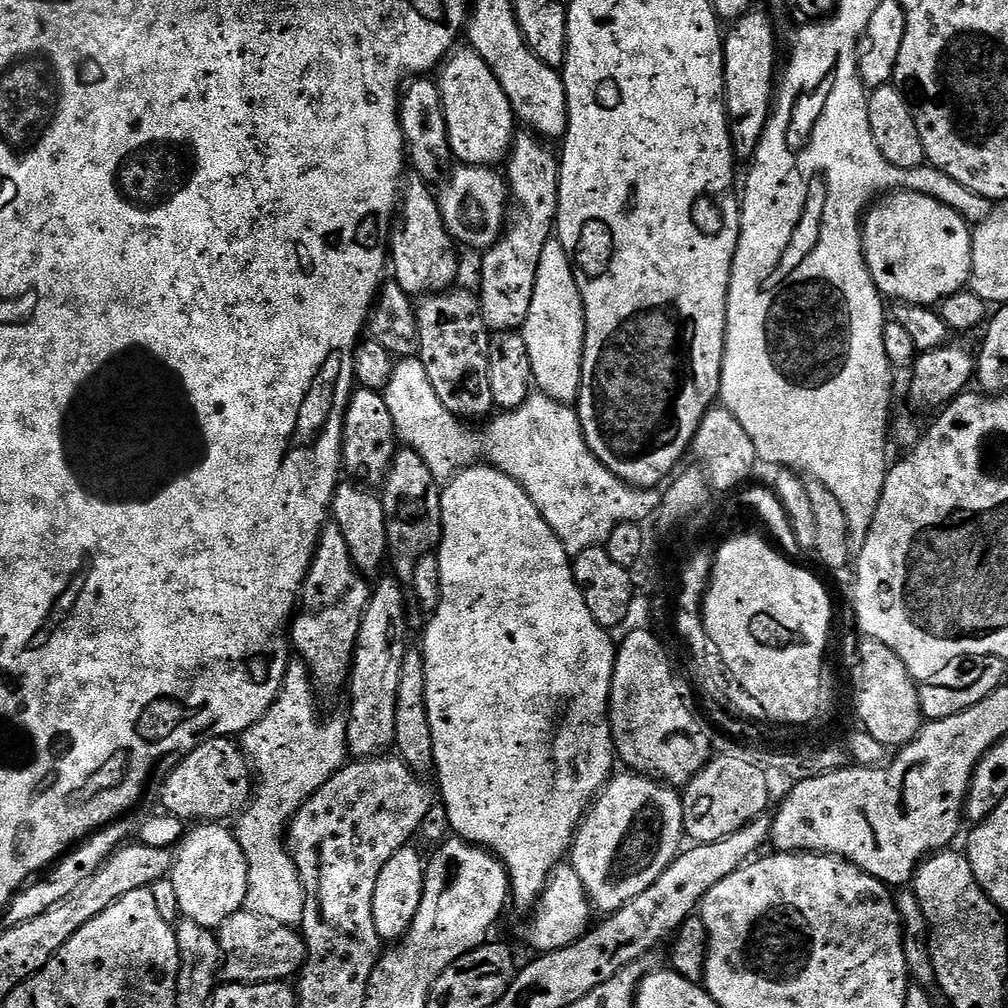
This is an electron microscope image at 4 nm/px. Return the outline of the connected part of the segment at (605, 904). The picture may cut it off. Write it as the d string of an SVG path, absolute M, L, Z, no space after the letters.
M624 770L621 773L621 776L620 773L613 775L612 779L605 784L604 791L596 797L592 807L588 809L588 815L581 820L579 828L576 829L576 838L573 840L570 849L572 869L578 874L578 878L582 878L582 886L588 891L588 900L592 904L593 909L597 913L604 912L600 914L617 912L623 904L630 902L634 898L638 898L638 894L642 894L642 890L654 886L654 882L666 871L670 866L670 862L680 855L682 845L686 840L684 834L684 801L681 793L673 785L665 784L651 776L641 776L631 770Z

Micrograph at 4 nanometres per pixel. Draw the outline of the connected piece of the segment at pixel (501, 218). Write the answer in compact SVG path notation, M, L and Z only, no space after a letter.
M456 166L439 185L440 213L446 230L457 245L487 250L500 241L500 233L510 215L510 193L507 179L496 172L499 171L495 167Z

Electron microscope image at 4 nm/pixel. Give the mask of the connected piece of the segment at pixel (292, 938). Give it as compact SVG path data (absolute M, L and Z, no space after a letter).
M247 910L226 918L218 935L222 953L222 976L225 981L234 984L291 981L304 967L304 959L308 956L304 937L293 925L274 922L274 918L259 916Z

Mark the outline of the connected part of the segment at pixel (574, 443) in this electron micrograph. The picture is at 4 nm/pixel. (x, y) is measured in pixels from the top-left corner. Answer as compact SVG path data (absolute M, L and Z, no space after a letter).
M416 356L403 357L393 365L391 380L384 393L390 416L394 419L397 439L419 454L437 483L449 482L457 473L483 459L493 468L499 468L501 472L514 478L514 482L518 482L518 486L526 490L550 530L554 530L558 542L562 542L569 557L574 558L587 548L607 545L613 530L626 522L640 524L660 512L662 496L656 488L635 488L633 484L628 484L606 470L602 462L598 462L598 458L588 449L573 405L563 404L543 394L533 394L514 411L493 415L492 425L485 432L470 432L461 425L463 423L459 417L446 410L427 377L425 364Z

